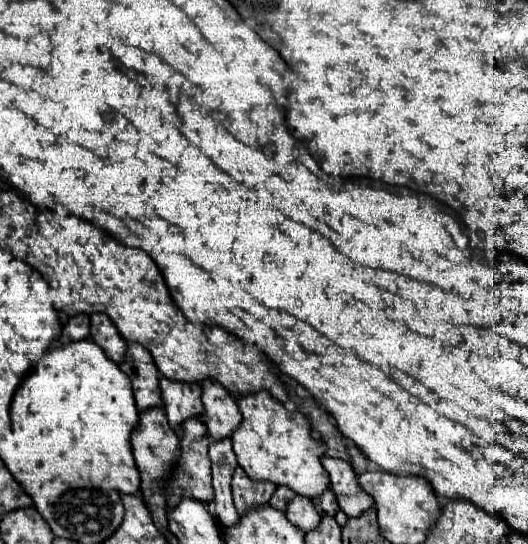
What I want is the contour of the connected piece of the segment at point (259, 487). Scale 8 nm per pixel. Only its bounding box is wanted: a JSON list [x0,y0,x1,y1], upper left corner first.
[232,466,276,514]

